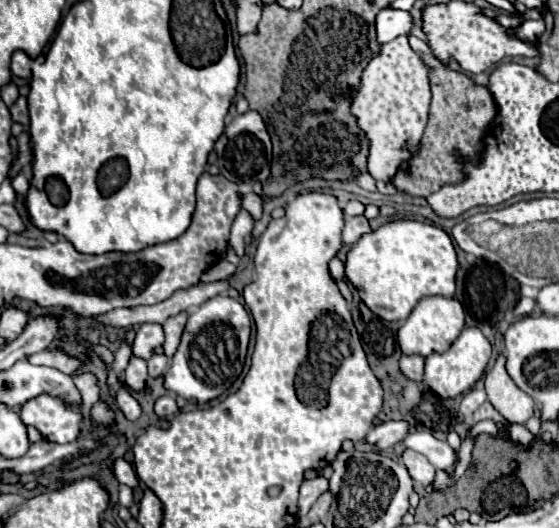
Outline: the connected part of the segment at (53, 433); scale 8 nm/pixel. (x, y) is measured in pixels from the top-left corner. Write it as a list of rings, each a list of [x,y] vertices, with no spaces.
[[[39,394],[21,406],[21,422],[35,426],[49,442],[69,444],[81,436],[83,410],[71,408],[61,396]]]

